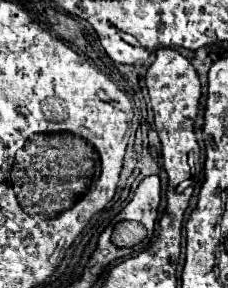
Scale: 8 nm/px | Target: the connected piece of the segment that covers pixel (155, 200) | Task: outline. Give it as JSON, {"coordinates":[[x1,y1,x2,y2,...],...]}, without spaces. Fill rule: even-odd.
{"coordinates":[[148,176,140,182,132,202,120,212,120,220,142,222,148,234,152,234,158,216,158,206,160,206,160,178]]}

